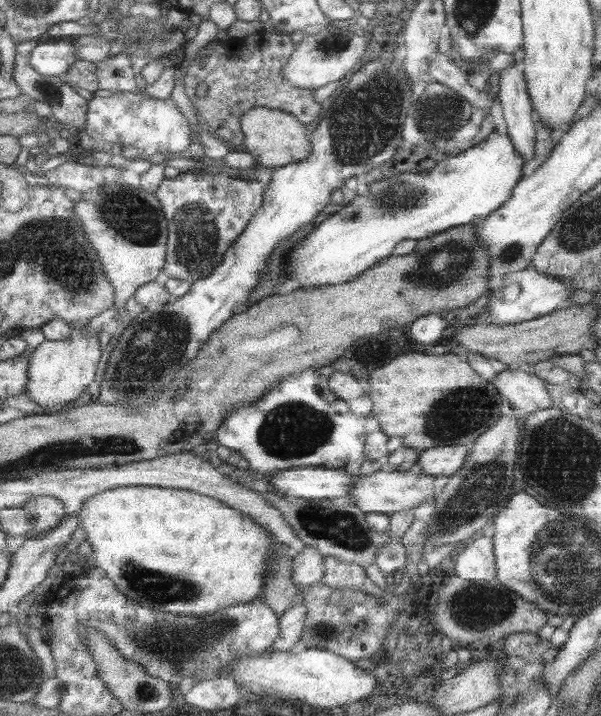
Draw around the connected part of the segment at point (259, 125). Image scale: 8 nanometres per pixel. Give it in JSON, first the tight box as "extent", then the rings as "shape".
{"extent":[241,107,312,168],"shape":[[[268,107],[248,111],[241,120],[247,150],[259,160],[260,165],[267,168],[285,167],[303,161],[312,154],[312,135],[308,136],[306,125],[293,113]]]}

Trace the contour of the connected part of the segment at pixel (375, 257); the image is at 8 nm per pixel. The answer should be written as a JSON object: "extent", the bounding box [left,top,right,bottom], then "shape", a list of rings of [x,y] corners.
{"extent":[286,131,524,290],"shape":[[[494,131],[484,141],[468,144],[467,149],[462,152],[450,153],[450,156],[437,162],[428,172],[408,172],[374,181],[367,193],[354,196],[353,201],[334,216],[313,226],[312,234],[296,245],[296,250],[290,252],[286,273],[290,275],[290,279],[298,281],[302,289],[316,290],[357,280],[370,268],[377,267],[377,264],[392,257],[397,246],[406,240],[418,242],[433,237],[452,227],[462,227],[481,220],[500,208],[510,198],[510,193],[521,179],[524,164],[524,157],[512,144],[510,137]]]}

